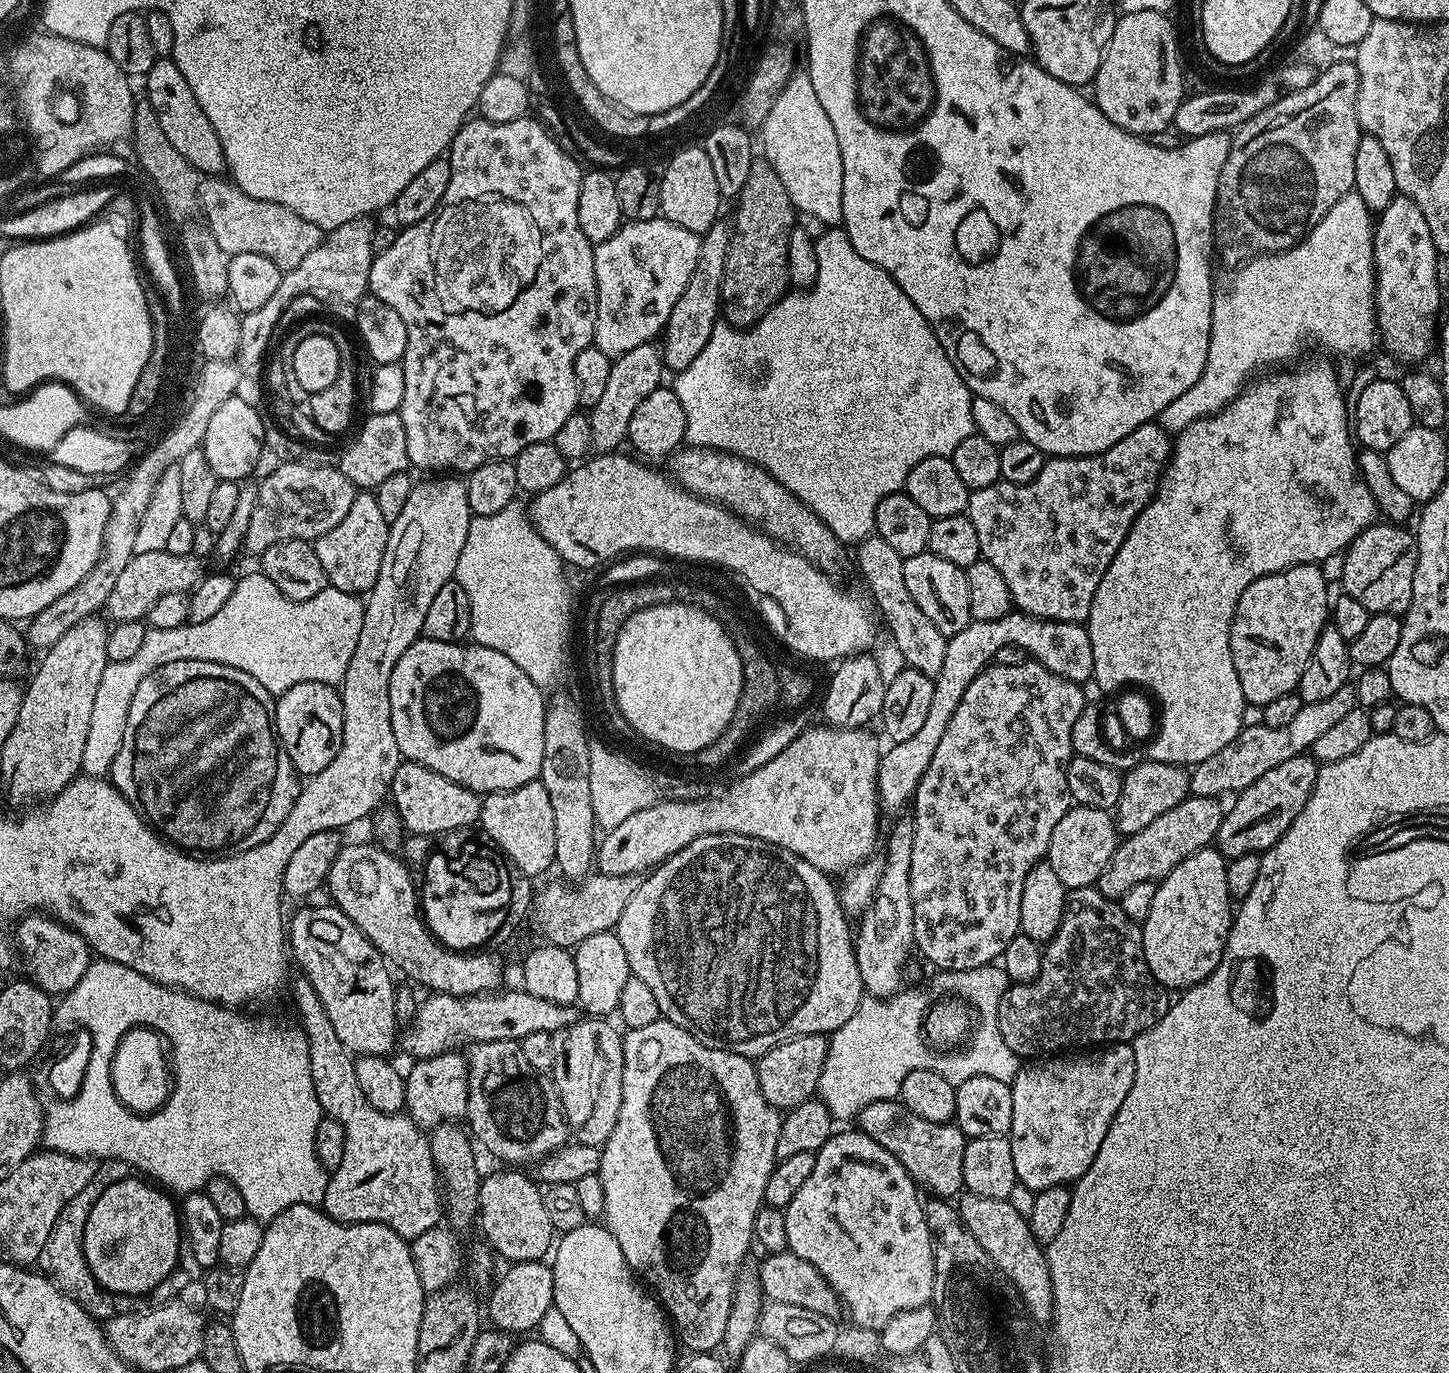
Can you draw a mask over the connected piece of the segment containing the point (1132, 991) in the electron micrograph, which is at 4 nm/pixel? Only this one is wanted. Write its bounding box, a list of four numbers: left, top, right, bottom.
[996,886,1170,1058]

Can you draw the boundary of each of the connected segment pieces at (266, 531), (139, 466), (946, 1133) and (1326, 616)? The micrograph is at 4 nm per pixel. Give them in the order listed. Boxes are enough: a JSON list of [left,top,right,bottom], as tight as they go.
[[242,463,358,554],[41,359,241,639],[858,1099,968,1198],[1230,564,1330,706]]

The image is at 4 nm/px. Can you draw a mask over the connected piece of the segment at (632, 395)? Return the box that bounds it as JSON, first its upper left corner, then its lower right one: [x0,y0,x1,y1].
[590,342,666,453]

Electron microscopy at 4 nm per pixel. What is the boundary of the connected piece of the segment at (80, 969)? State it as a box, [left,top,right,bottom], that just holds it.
[14,910,94,998]

